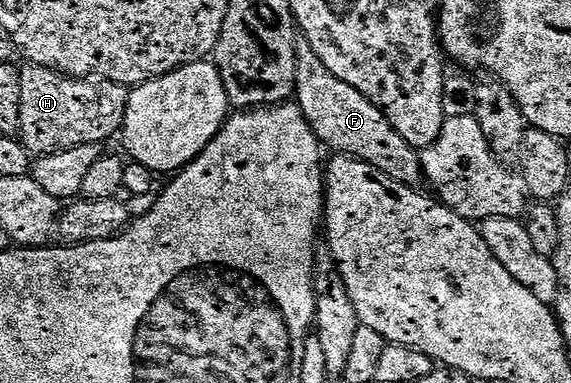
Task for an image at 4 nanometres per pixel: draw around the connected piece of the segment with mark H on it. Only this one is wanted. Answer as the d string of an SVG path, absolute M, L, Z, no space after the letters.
M24 67L21 71L21 143L28 153L39 158L86 144L102 145L102 140L122 129L128 95L124 85L112 84L110 80L88 83L83 78L62 76L52 68Z

